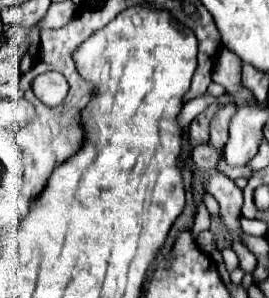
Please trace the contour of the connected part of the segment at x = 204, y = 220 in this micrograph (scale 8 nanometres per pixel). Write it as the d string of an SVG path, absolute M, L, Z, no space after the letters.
M201 203L197 209L197 215L195 217L194 226L192 229L193 236L198 236L198 234L204 230L207 230L211 223L211 216L205 206Z

